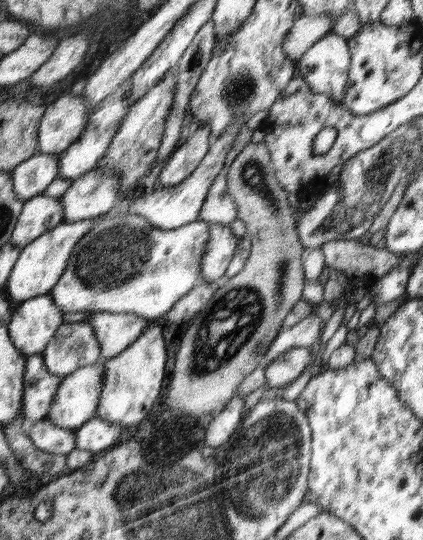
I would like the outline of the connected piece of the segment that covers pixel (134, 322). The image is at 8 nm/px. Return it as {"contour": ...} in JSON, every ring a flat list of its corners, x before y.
{"contour":[[86,310,64,312,62,322,90,324,101,346,103,360,118,357,144,334,146,320,134,313,111,313,108,311]]}

